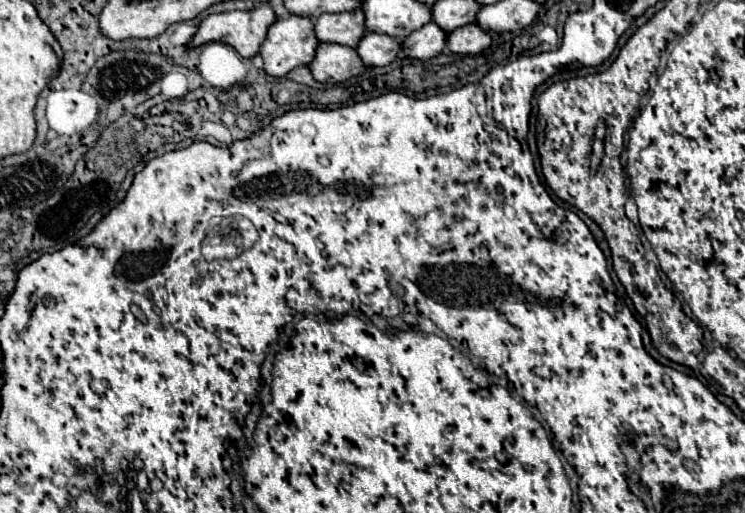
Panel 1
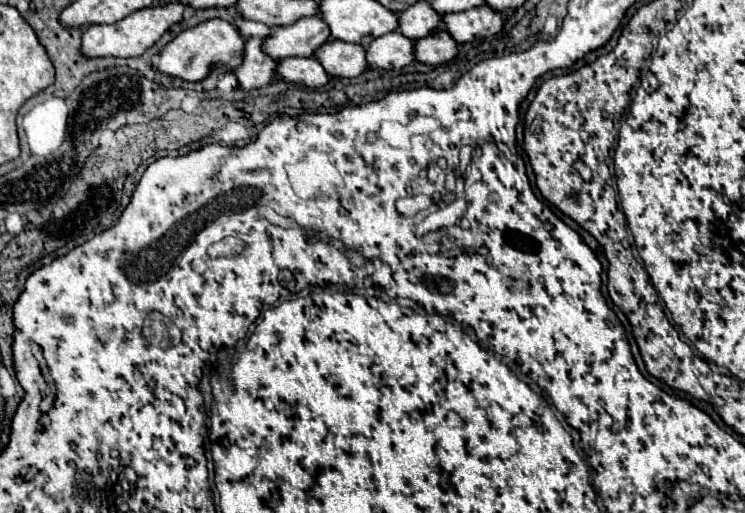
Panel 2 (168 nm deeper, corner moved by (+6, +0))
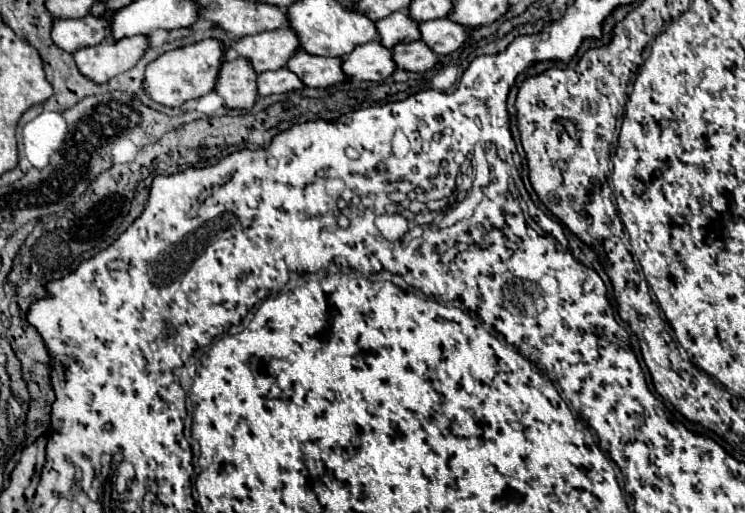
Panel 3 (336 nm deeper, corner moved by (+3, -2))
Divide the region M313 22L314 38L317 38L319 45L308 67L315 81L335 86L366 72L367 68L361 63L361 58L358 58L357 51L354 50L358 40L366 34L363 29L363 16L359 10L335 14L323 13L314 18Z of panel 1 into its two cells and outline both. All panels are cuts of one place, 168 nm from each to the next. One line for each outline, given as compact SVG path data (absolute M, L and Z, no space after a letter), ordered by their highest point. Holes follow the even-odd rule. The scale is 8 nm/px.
M356 11L342 13L323 13L314 18L314 38L318 43L332 43L338 46L355 48L361 36L366 34L363 29L363 16Z
M320 43L315 49L313 61L309 63L308 67L315 81L330 86L362 75L367 70L354 48L332 43Z

